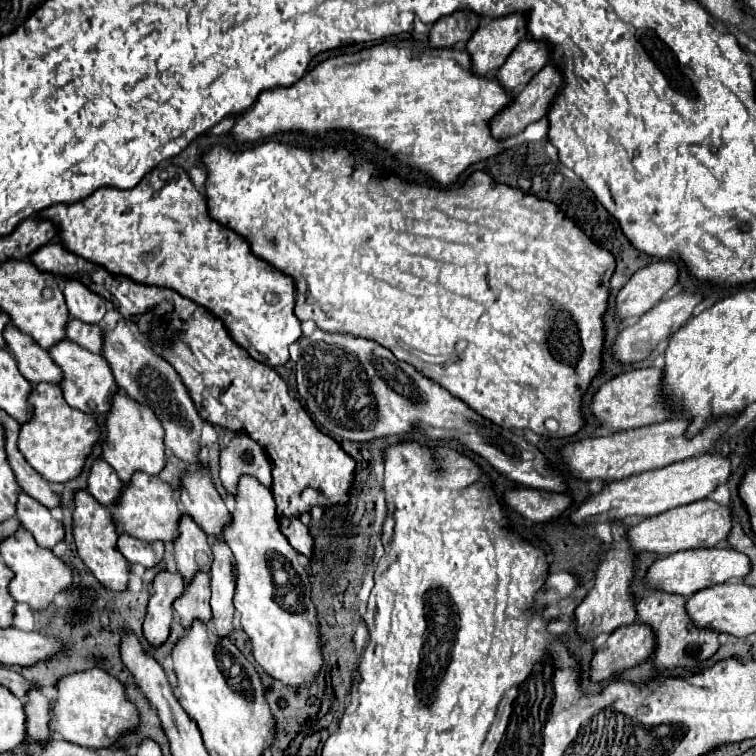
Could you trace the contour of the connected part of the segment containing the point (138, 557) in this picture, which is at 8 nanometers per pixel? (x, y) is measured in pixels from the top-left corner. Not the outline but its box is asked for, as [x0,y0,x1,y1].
[118,533,164,569]

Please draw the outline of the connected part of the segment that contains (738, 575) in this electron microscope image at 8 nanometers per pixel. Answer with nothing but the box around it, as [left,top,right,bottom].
[646,549,750,597]

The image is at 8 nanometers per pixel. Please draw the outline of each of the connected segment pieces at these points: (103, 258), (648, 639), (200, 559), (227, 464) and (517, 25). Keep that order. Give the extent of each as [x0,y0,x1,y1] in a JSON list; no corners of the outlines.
[[40,165,302,367],[592,623,656,681],[174,515,212,583],[220,435,272,495],[466,13,528,75]]

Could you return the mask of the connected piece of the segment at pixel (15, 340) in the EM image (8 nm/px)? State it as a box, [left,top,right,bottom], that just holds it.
[4,325,60,383]

